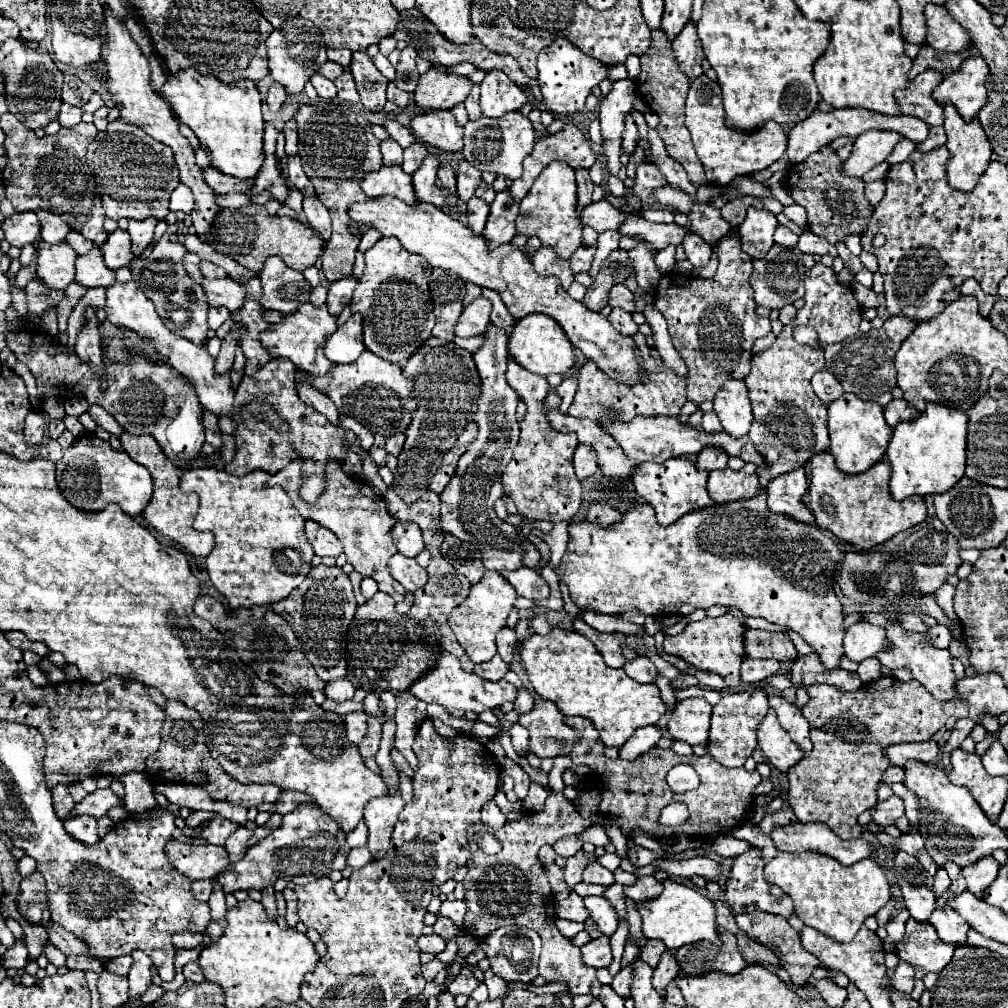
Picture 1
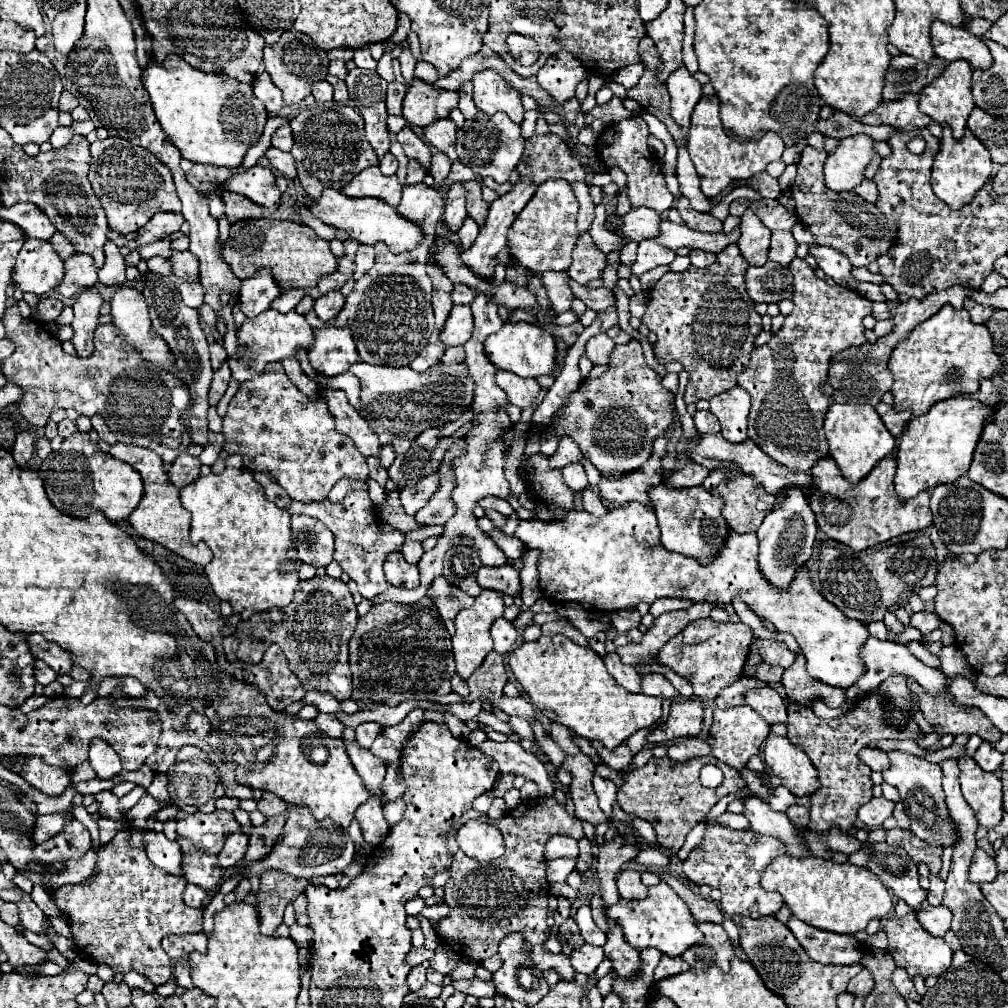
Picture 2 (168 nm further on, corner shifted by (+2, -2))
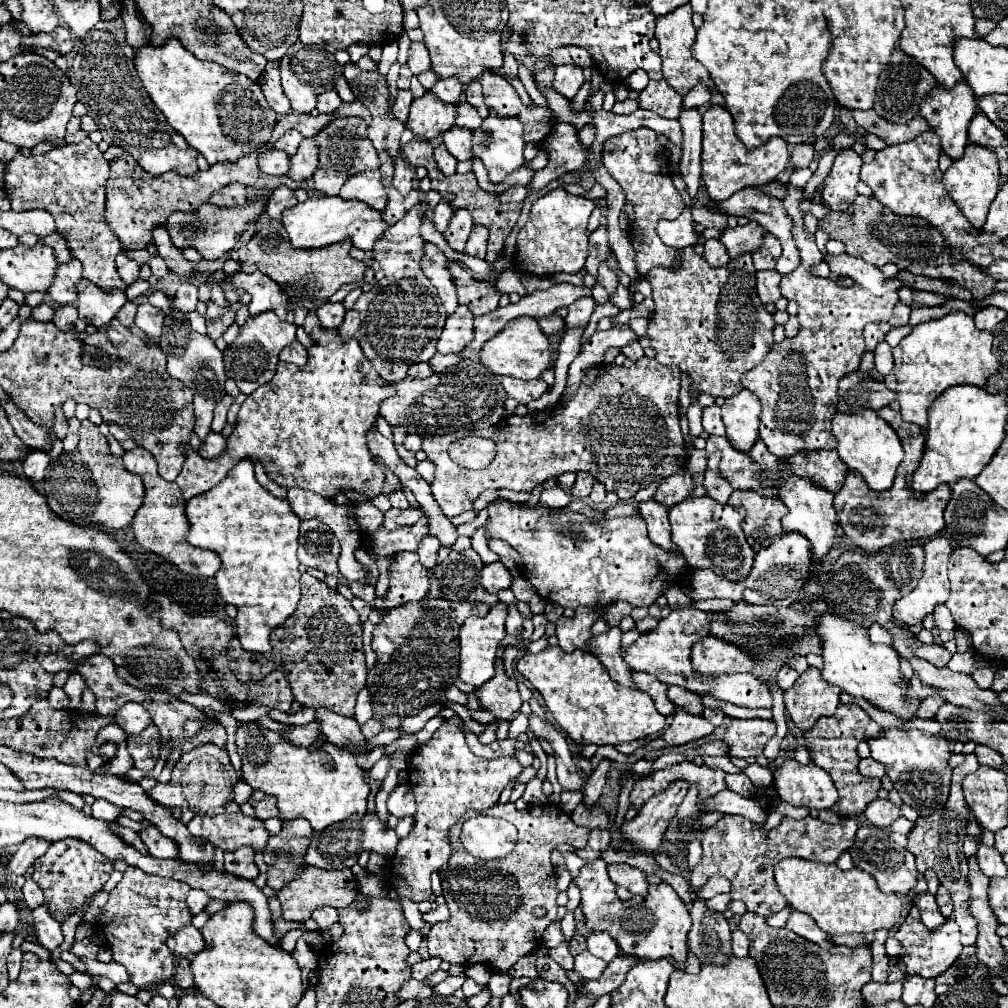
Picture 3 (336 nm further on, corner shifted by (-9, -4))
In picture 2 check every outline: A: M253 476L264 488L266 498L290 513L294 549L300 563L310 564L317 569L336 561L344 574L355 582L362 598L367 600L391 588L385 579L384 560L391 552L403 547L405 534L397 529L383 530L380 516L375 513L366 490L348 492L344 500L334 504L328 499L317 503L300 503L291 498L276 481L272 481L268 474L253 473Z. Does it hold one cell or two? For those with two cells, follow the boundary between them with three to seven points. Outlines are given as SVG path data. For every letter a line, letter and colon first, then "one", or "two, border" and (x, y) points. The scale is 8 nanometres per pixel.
A: two, border (291, 515), (307, 514), (318, 519), (324, 525), (333, 536), (333, 560)

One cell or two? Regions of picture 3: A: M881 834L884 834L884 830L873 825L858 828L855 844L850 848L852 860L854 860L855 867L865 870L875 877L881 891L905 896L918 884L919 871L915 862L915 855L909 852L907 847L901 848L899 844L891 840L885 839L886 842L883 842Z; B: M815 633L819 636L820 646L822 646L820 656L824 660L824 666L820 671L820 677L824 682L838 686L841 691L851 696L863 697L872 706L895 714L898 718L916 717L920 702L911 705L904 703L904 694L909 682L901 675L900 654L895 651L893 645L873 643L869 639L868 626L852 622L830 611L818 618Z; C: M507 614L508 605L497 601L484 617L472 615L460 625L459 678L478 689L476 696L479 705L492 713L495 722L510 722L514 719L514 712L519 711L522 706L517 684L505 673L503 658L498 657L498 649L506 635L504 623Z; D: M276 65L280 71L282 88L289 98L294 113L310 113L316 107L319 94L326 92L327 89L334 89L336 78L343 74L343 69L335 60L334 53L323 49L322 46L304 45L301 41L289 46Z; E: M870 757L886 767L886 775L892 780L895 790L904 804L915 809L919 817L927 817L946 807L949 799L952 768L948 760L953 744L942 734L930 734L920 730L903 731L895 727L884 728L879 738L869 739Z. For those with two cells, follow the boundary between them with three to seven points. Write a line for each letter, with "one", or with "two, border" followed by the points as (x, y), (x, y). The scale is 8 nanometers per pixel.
A: one
B: one
C: two, border (497, 656), (494, 665), (495, 673), (477, 688)
D: one
E: one

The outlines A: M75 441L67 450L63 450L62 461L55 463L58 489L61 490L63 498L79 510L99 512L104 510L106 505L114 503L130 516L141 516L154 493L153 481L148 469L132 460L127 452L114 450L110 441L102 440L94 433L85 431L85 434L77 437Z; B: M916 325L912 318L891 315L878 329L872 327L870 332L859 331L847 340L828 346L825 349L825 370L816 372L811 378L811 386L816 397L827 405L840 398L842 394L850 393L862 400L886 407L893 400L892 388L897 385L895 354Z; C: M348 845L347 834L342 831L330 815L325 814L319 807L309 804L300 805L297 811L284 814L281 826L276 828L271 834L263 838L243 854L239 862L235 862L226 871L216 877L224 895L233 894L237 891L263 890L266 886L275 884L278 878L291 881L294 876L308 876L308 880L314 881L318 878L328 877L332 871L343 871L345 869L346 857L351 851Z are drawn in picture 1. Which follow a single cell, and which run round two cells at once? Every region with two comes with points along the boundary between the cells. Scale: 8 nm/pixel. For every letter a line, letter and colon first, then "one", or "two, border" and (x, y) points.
A: one
B: two, border (825, 370), (827, 369), (837, 379), (845, 392)
C: one

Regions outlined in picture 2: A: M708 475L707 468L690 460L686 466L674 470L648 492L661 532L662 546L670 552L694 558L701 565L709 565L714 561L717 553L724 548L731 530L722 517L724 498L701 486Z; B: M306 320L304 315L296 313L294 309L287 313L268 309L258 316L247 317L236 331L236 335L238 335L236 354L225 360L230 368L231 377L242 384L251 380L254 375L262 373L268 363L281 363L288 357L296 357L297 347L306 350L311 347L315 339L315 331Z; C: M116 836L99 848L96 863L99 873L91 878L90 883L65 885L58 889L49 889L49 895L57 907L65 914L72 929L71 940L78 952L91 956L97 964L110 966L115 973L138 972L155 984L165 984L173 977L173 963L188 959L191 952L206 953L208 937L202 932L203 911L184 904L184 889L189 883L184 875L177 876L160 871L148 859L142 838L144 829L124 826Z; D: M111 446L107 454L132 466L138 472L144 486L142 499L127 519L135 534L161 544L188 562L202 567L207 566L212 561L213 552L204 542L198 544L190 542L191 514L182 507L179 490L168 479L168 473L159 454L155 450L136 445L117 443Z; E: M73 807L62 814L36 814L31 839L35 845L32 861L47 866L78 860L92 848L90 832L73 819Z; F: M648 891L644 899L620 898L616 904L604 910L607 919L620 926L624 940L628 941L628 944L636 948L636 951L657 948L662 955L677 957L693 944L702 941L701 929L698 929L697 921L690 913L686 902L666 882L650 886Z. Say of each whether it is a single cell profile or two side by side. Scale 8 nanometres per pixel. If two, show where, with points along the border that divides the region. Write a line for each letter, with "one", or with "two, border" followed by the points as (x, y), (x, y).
A: two, border (662, 483), (674, 488), (700, 485)
B: one
C: two, border (201, 931), (169, 934), (160, 942), (161, 948), (173, 962)
D: one
E: two, border (72, 820), (68, 821), (42, 843), (35, 845)
F: one

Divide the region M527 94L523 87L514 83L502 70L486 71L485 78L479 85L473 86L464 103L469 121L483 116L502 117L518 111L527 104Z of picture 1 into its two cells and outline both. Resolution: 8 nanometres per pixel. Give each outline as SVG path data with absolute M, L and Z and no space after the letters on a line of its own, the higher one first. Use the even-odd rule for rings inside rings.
M502 70L486 71L479 89L479 106L483 116L500 118L520 110L529 102L523 87L516 85Z
M475 85L471 90L470 95L467 96L466 101L463 102L464 107L466 107L467 110L469 121L475 121L482 117L482 111L479 106L479 96L479 85Z

